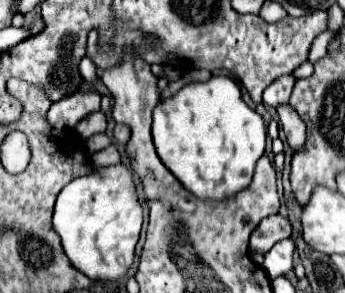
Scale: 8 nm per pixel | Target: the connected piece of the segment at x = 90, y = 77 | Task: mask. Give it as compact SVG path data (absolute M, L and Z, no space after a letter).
M82 58L80 64L78 64L78 70L80 70L80 76L86 80L86 82L94 82L98 78L98 72L96 72L96 66L90 58Z

